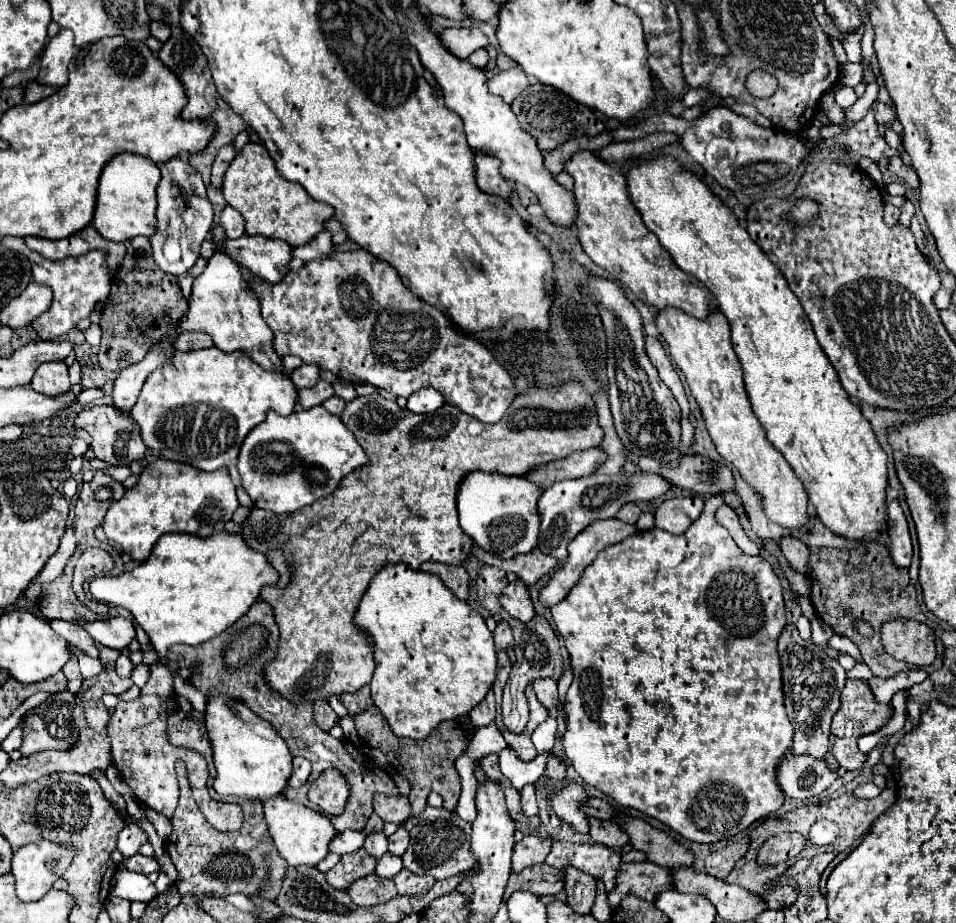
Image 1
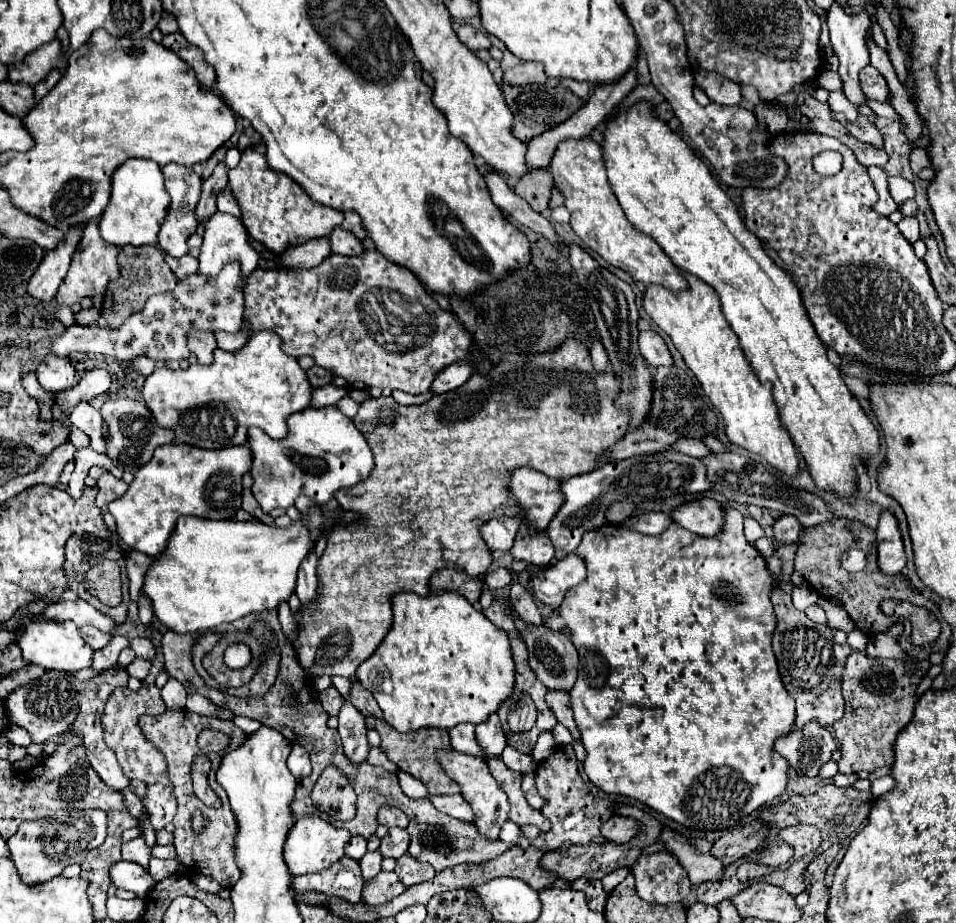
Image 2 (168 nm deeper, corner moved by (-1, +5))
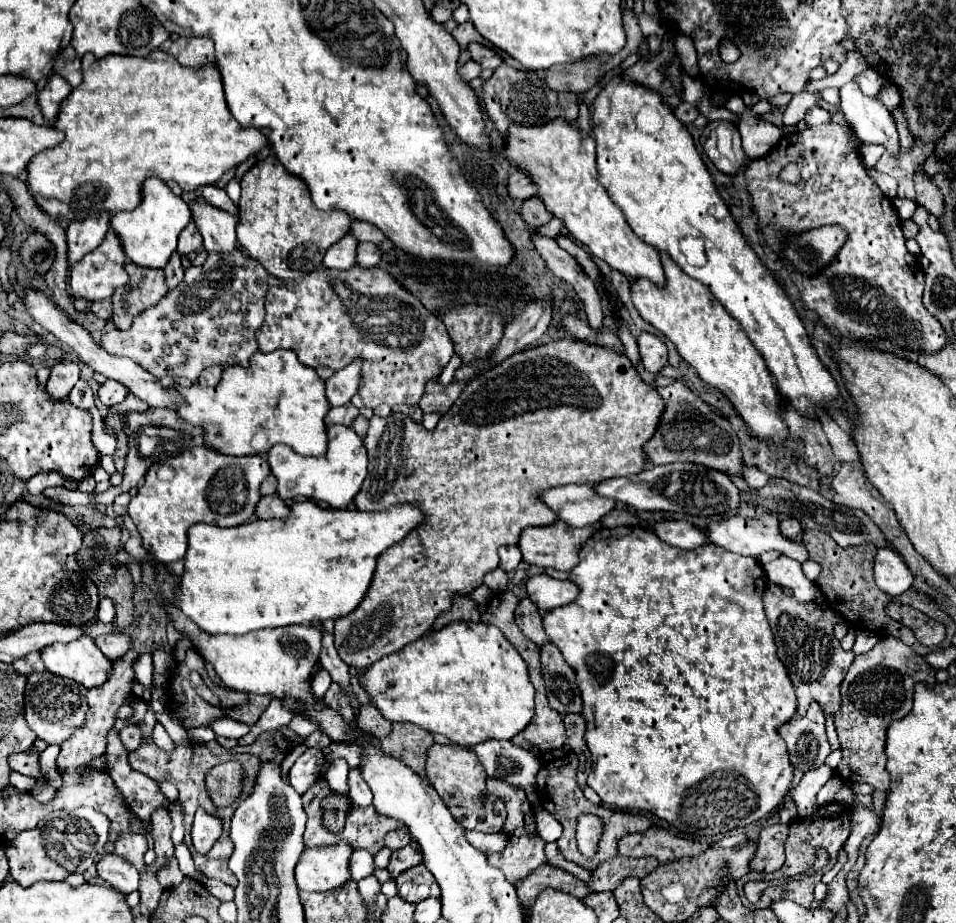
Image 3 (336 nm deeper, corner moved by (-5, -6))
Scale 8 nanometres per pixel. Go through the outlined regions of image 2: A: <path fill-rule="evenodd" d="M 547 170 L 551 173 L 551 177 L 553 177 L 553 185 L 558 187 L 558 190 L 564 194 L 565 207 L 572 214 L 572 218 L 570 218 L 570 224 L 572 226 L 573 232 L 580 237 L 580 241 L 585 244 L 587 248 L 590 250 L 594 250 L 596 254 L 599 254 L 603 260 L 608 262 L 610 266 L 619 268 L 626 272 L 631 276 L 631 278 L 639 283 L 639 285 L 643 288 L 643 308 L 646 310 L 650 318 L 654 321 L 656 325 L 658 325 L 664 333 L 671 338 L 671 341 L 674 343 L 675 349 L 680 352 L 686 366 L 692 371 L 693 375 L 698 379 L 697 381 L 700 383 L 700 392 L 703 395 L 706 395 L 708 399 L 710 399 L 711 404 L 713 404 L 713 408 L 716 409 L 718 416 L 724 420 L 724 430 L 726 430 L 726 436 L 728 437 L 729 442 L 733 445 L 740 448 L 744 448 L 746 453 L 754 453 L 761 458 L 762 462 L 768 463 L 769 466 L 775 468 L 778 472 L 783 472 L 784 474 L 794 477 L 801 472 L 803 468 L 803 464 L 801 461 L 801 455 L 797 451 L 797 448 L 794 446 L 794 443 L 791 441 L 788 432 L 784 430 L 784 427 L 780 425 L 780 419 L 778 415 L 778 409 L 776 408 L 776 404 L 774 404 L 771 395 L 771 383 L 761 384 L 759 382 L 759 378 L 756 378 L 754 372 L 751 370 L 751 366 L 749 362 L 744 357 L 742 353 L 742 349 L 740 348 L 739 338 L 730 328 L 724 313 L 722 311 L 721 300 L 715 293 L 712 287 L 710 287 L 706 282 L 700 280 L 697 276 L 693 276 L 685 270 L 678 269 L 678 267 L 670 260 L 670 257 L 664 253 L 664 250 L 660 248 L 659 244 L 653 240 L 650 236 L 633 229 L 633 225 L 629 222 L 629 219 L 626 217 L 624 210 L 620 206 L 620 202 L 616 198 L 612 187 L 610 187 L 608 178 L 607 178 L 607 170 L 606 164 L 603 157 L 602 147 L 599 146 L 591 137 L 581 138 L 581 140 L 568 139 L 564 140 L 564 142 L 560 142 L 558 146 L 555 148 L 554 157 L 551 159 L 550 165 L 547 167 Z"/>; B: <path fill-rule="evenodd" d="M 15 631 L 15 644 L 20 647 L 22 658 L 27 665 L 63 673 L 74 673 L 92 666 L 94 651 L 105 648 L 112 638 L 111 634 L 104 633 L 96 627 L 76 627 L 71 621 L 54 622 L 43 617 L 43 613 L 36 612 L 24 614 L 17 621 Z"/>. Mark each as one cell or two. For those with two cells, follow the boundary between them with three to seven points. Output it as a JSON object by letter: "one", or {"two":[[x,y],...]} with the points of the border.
{"A":{"two":[[680,269],[688,284],[686,289],[672,291],[658,284],[644,287]]},"B":{"two":[[79,627],[78,630],[81,637],[93,651]]}}

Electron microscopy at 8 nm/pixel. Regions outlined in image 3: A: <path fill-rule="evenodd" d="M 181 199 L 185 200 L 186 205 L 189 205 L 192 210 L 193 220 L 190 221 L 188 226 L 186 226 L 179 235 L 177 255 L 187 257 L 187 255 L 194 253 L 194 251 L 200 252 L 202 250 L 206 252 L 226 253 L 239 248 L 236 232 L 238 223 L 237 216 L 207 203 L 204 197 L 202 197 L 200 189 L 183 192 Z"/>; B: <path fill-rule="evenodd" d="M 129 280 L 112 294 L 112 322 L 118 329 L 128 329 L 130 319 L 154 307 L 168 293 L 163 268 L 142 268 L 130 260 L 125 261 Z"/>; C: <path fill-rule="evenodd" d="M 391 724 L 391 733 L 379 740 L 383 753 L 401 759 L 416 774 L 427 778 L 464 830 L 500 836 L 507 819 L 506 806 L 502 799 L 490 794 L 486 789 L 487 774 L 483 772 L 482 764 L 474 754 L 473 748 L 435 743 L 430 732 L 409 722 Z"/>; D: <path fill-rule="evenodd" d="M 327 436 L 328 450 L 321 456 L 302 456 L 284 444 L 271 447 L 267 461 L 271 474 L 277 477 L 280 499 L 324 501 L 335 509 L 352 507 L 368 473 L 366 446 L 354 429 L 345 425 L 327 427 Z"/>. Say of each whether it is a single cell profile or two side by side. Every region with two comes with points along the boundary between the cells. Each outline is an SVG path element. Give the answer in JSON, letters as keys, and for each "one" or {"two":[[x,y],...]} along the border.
{"A":{"two":[[193,220],[195,228],[202,239],[202,249]]},"B":"one","C":{"two":[[434,743],[425,753],[426,777]]},"D":"one"}

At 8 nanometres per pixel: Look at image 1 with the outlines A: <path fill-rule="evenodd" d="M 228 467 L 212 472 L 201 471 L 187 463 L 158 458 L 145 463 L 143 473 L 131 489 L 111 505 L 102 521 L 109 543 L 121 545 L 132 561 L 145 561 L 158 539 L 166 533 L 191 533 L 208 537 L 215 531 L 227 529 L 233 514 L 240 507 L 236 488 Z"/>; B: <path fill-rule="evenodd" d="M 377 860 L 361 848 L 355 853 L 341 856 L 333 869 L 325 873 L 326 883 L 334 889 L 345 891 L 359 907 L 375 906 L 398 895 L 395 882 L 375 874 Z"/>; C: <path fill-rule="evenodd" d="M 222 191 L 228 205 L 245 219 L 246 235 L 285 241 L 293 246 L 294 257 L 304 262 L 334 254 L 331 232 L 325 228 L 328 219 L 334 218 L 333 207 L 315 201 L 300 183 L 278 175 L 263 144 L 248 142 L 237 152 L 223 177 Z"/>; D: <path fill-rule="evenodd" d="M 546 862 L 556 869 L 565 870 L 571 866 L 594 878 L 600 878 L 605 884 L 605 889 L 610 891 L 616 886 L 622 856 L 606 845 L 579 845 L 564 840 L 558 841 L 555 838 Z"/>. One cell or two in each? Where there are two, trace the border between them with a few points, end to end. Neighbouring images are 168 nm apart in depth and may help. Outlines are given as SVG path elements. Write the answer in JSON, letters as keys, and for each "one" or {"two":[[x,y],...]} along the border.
{"A":"one","B":{"two":[[374,872],[359,878],[346,892]]},"C":{"two":[[325,230],[304,244],[294,248]]},"D":"one"}

